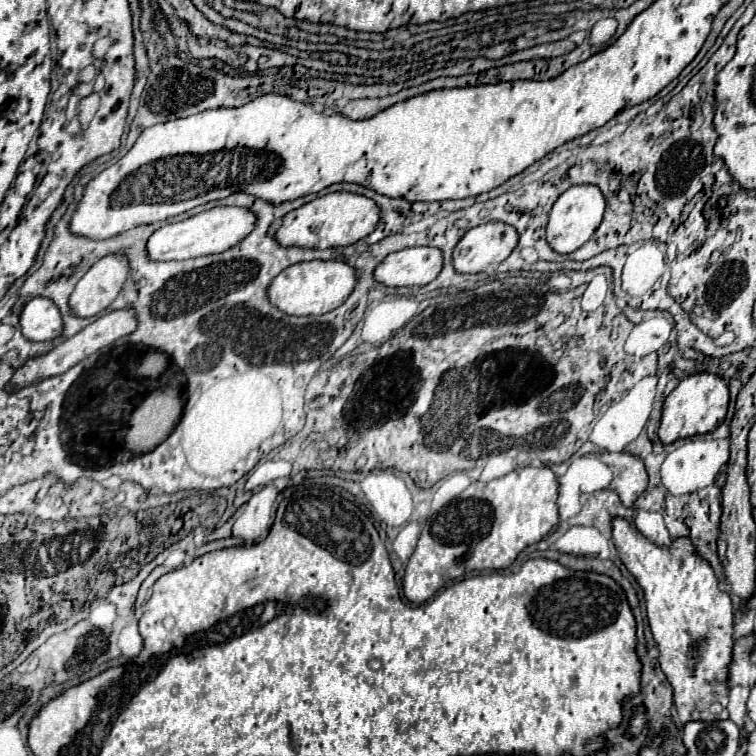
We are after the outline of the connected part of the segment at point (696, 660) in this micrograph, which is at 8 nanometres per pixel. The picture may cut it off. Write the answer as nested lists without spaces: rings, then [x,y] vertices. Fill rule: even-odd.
[[[613,517],[613,543],[617,547],[617,555],[627,567],[627,571],[635,577],[645,593],[647,619],[655,643],[659,647],[659,665],[673,685],[673,701],[677,709],[677,727],[683,727],[689,721],[715,721],[727,719],[727,667],[731,663],[733,651],[733,605],[729,593],[719,589],[719,579],[715,577],[713,567],[707,559],[697,555],[697,547],[689,537],[675,537],[669,547],[659,547],[649,541],[631,521],[623,517]],[[713,701],[721,703],[721,713],[711,713],[709,707]]]

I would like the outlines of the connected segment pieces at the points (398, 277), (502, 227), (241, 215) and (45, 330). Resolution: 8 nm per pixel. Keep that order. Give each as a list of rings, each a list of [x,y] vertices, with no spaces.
[[[411,247],[389,253],[373,271],[375,281],[389,287],[411,287],[431,283],[443,267],[443,253],[435,247]]]
[[[483,223],[469,229],[453,249],[457,273],[481,273],[489,265],[499,265],[517,247],[519,235],[507,223]]]
[[[215,207],[185,221],[159,227],[147,241],[147,257],[151,261],[183,261],[201,255],[223,253],[225,249],[237,245],[243,237],[247,237],[253,231],[253,227],[255,227],[255,215],[249,209]]]
[[[33,297],[25,303],[19,315],[21,333],[29,341],[51,341],[63,331],[63,321],[57,305],[45,297]]]

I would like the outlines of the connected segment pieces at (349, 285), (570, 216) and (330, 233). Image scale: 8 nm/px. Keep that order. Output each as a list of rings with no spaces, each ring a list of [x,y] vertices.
[[[303,261],[281,271],[267,287],[267,299],[287,315],[323,315],[337,309],[355,289],[357,271],[343,261]]]
[[[573,185],[569,187],[553,205],[549,225],[547,225],[547,243],[557,253],[573,253],[583,243],[591,239],[595,229],[599,227],[605,211],[605,197],[597,185]]]
[[[329,193],[317,197],[311,203],[301,205],[295,211],[289,211],[281,225],[271,225],[269,233],[273,233],[275,241],[281,247],[309,247],[309,249],[331,249],[331,247],[345,247],[363,237],[367,237],[379,223],[379,207],[375,201],[355,195],[355,193]]]

